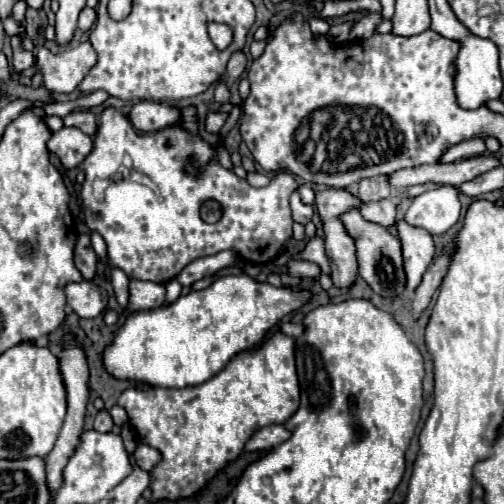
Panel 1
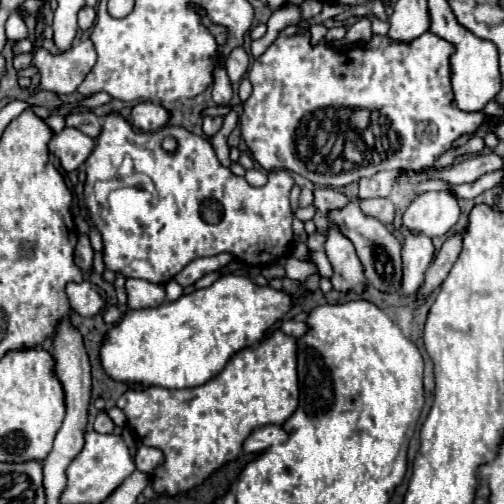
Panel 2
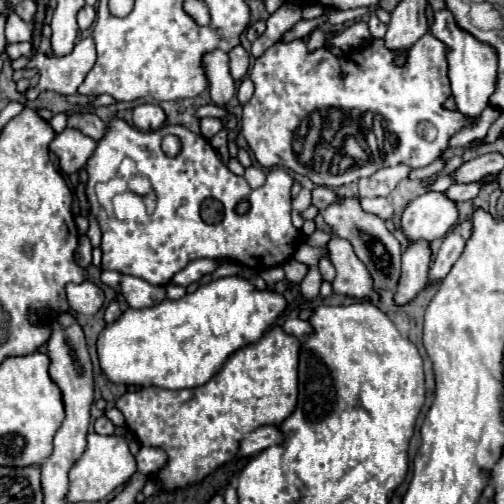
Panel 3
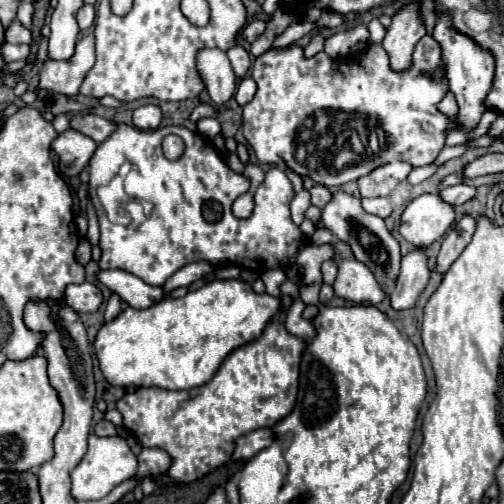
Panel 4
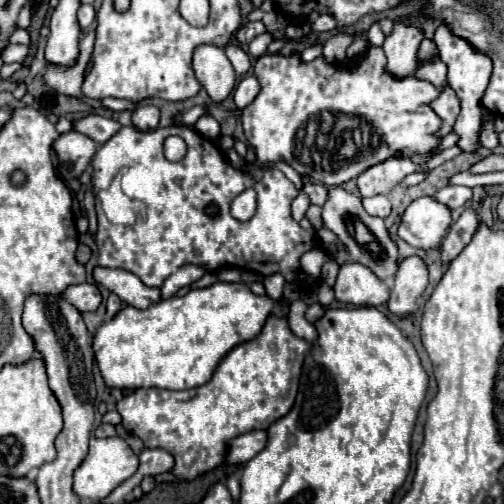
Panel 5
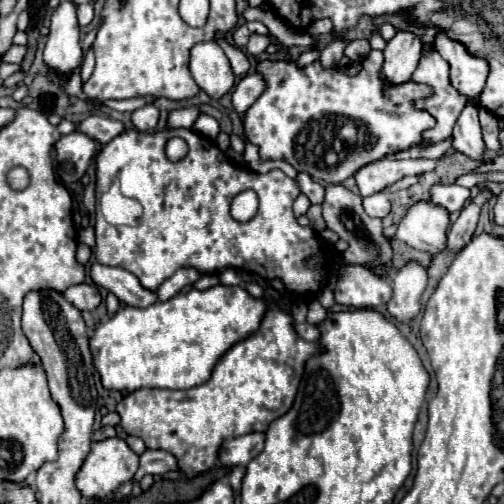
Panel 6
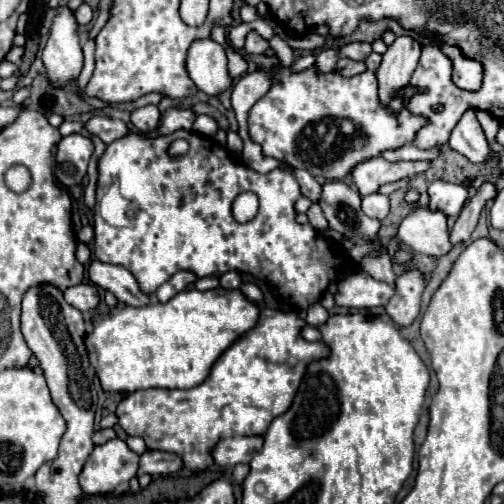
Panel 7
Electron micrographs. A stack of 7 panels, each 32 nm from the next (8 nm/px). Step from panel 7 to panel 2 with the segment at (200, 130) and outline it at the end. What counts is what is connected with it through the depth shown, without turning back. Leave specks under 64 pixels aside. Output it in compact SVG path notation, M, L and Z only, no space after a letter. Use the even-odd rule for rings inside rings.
M206 116L204 120L202 120L202 130L204 130L204 134L206 136L214 136L220 128L222 128L222 118L220 116Z

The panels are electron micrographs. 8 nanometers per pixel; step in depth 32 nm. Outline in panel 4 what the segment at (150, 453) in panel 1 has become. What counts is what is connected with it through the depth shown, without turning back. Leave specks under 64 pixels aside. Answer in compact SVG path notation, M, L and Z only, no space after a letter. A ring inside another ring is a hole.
M142 448L142 452L138 454L138 472L134 474L134 478L130 480L132 484L138 484L144 476L158 476L162 472L166 472L172 464L172 458L166 450L160 448Z

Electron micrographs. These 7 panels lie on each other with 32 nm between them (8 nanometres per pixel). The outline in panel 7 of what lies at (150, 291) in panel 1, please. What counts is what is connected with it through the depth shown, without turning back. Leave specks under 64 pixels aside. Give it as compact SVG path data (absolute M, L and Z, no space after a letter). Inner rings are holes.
M92 260L88 278L92 280L92 284L110 290L118 298L118 302L124 302L128 306L146 306L150 302L150 298L140 292L134 276L126 268Z

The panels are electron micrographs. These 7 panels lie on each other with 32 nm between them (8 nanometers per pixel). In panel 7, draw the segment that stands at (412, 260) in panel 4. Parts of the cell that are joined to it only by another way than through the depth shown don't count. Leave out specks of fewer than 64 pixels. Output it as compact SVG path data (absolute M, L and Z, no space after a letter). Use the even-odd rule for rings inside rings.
M412 268L396 278L394 298L386 304L386 314L400 328L410 326L420 312L420 296L424 292L424 276Z

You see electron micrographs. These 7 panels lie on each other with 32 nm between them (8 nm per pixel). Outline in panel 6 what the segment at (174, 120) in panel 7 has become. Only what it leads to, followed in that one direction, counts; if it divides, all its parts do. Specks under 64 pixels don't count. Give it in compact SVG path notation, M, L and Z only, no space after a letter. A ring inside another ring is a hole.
M182 108L182 110L172 110L168 114L168 120L166 120L166 128L174 130L174 128L192 128L192 124L196 122L198 118L198 110L196 108Z

